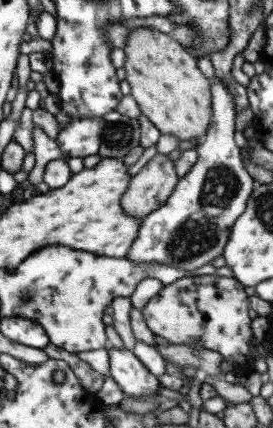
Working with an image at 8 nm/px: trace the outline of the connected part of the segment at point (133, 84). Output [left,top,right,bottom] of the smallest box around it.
[122,26,212,141]

